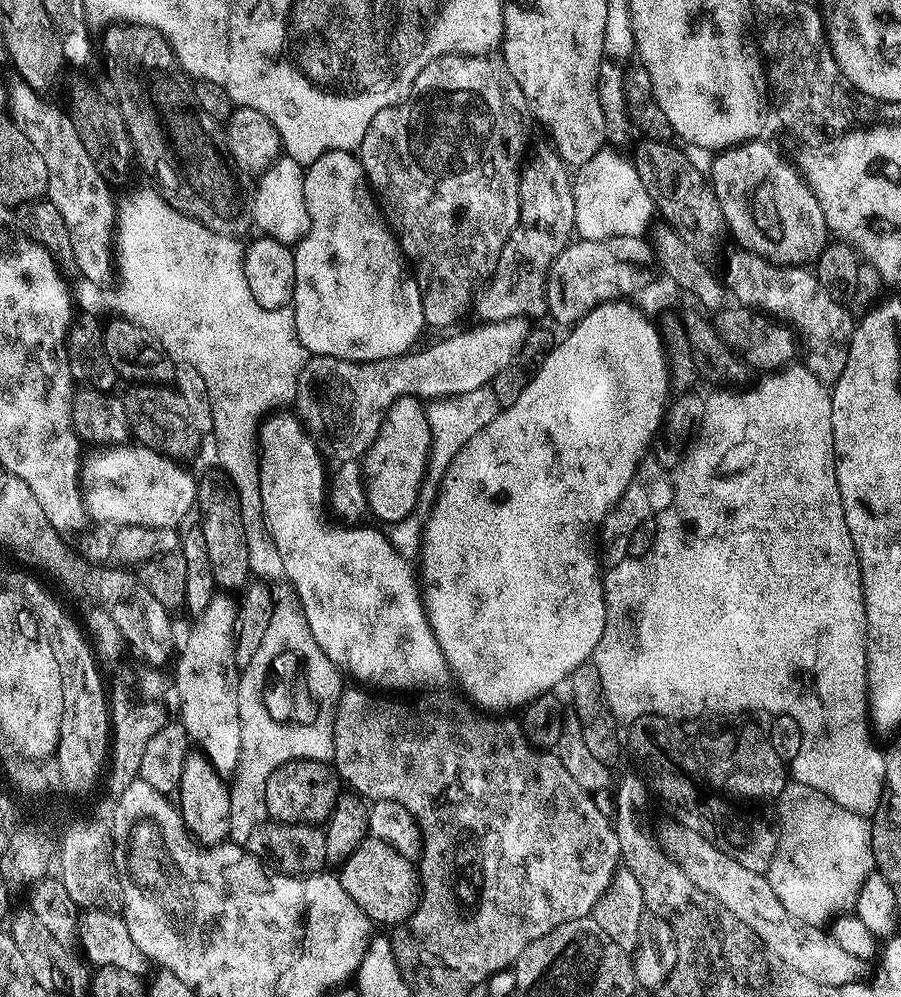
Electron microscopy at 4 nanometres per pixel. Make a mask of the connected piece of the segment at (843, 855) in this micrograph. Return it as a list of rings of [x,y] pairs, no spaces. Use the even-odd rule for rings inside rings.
[[[795,780],[785,783],[776,803],[781,825],[779,844],[774,859],[770,862],[770,870],[765,876],[777,898],[792,916],[816,925],[825,925],[840,915],[851,913],[855,909],[862,883],[875,869],[871,846],[871,821],[840,806],[814,787],[805,786]]]

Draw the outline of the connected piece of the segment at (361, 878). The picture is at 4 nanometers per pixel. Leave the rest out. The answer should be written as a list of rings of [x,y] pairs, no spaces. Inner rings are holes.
[[[367,839],[350,858],[339,865],[338,875],[342,890],[354,900],[354,906],[371,918],[373,925],[404,923],[416,909],[418,872],[413,861],[398,854],[389,844]]]

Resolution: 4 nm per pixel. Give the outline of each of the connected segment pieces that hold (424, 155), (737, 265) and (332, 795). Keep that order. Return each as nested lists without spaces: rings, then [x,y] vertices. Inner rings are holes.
[[[488,54],[483,56],[443,56],[442,58],[434,58],[430,62],[430,66],[426,66],[426,70],[422,70],[422,74],[418,74],[418,78],[414,78],[412,89],[406,99],[386,110],[378,110],[378,114],[374,114],[374,122],[370,122],[370,126],[366,126],[366,134],[360,143],[358,157],[364,167],[367,184],[378,201],[378,207],[384,213],[389,228],[396,236],[396,240],[400,243],[400,248],[411,266],[422,298],[424,323],[427,327],[444,328],[450,325],[457,320],[459,312],[467,304],[469,307],[473,303],[478,285],[487,281],[488,277],[495,272],[498,258],[502,254],[502,246],[506,246],[510,234],[520,223],[520,199],[518,198],[522,167],[520,151],[524,148],[524,112],[528,111],[528,99],[522,94],[522,86],[518,86],[518,82],[514,82],[514,74],[510,74],[503,59],[493,58]]]
[[[735,251],[729,254],[722,271],[724,287],[731,299],[733,296],[737,305],[791,322],[802,336],[808,336],[806,366],[809,370],[822,384],[831,386],[837,383],[846,366],[848,341],[854,327],[853,313],[841,301],[822,290],[815,271],[804,266],[774,264],[757,252]]]
[[[318,760],[286,762],[286,766],[278,766],[278,770],[266,778],[266,810],[273,821],[281,824],[319,825],[327,821],[341,791],[337,777],[327,763]]]

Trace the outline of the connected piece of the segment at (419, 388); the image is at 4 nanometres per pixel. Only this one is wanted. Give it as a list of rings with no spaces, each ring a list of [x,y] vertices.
[[[521,318],[519,320],[500,320],[497,324],[485,323],[484,328],[476,328],[473,332],[462,332],[458,336],[448,336],[445,340],[440,340],[437,344],[432,344],[429,348],[424,348],[421,352],[417,350],[409,350],[402,356],[395,356],[394,358],[386,358],[385,360],[371,360],[370,362],[358,363],[357,360],[339,360],[338,358],[330,358],[329,356],[312,356],[307,361],[302,370],[302,374],[298,378],[298,386],[296,387],[296,399],[294,401],[295,415],[299,416],[301,424],[304,425],[309,436],[316,441],[317,445],[329,457],[333,456],[333,461],[339,462],[341,460],[360,460],[368,452],[368,447],[378,438],[378,430],[382,426],[382,422],[386,418],[386,414],[390,410],[390,406],[398,398],[403,396],[414,396],[424,402],[439,401],[445,397],[453,397],[466,394],[468,391],[478,390],[479,388],[488,388],[491,385],[493,378],[502,370],[513,367],[514,361],[520,355],[520,347],[526,338],[530,324],[527,319]]]

